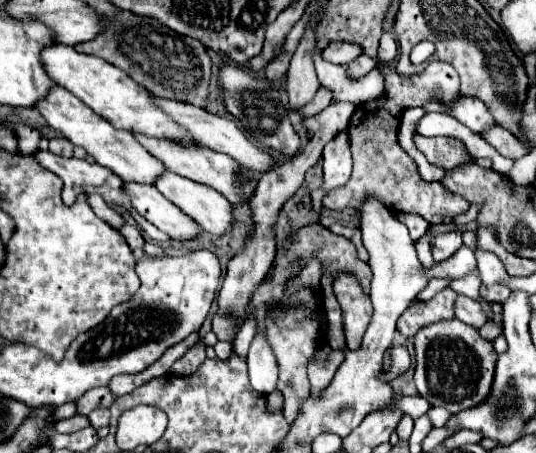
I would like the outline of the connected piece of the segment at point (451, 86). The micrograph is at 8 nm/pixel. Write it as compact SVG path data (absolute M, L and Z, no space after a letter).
M431 61L425 71L413 75L411 79L403 79L395 69L381 65L379 67L385 77L385 93L373 101L361 103L351 119L349 141L353 153L353 173L351 179L337 189L331 189L323 197L323 207L333 211L343 211L345 207L361 209L369 195L389 207L393 213L417 213L427 223L443 223L445 217L455 217L469 209L469 203L443 189L441 183L429 183L417 175L417 167L413 159L401 151L397 143L399 119L405 107L421 107L433 97L439 97L443 103L447 99L455 99L459 95L459 75L457 71L443 61Z

